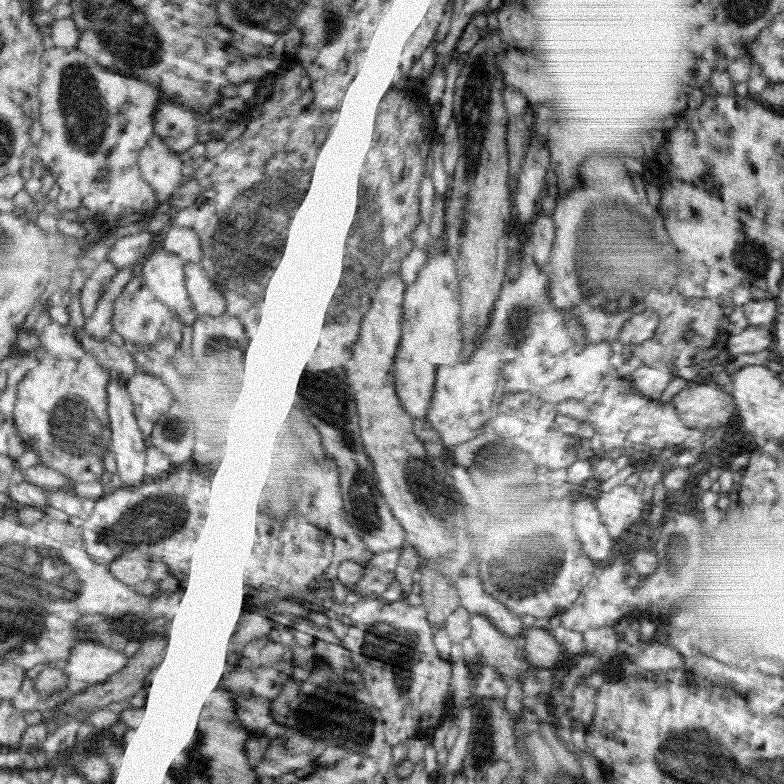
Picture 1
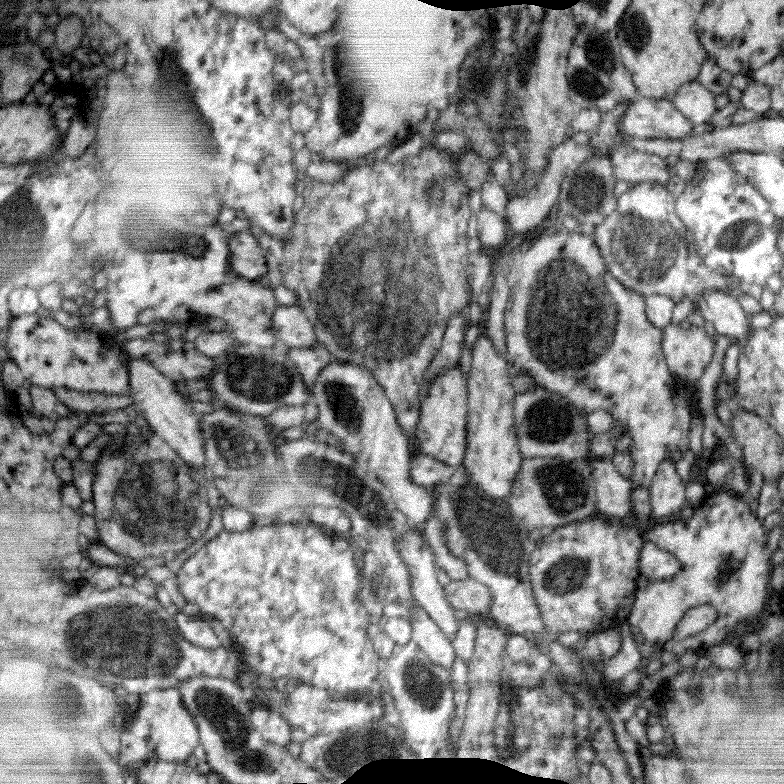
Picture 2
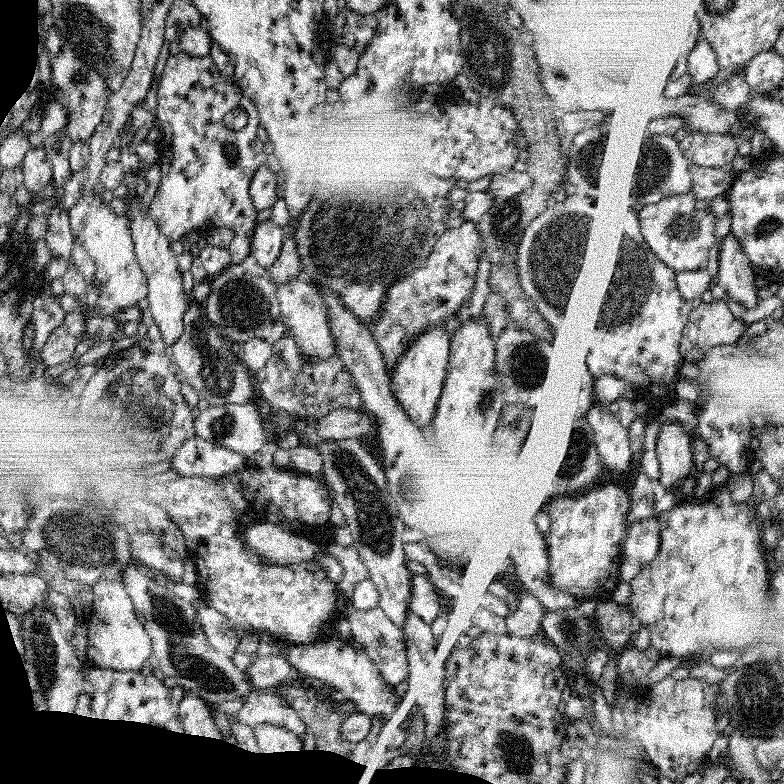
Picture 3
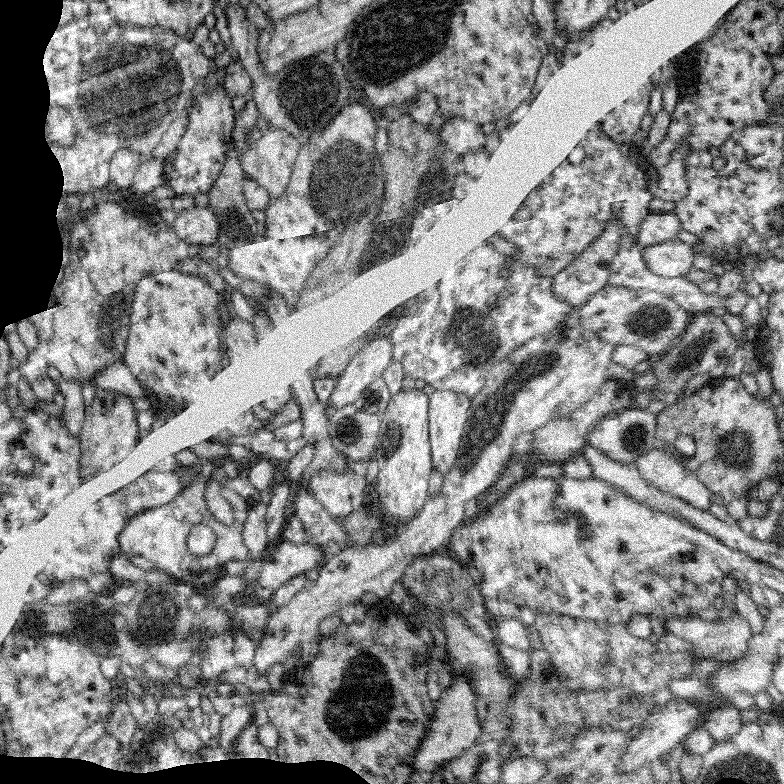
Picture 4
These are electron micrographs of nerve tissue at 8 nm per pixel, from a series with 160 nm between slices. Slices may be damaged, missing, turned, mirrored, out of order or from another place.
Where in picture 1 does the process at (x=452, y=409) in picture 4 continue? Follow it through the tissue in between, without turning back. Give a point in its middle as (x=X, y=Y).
(x=381, y=335)

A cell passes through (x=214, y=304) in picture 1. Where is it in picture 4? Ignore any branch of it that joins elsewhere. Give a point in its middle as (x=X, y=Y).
(x=671, y=259)

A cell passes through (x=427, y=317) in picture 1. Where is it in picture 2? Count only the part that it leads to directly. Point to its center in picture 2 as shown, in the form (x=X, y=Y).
(x=493, y=458)

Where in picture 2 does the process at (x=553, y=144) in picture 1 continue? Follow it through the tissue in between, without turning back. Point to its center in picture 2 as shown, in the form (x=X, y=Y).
(x=627, y=165)

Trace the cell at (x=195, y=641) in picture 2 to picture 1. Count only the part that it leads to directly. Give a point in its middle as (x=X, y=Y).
(x=131, y=568)

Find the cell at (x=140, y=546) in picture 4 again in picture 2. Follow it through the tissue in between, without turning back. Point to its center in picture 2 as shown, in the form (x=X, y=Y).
(x=725, y=557)

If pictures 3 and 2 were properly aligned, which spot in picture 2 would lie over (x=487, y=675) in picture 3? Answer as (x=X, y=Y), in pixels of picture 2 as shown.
(x=512, y=705)

